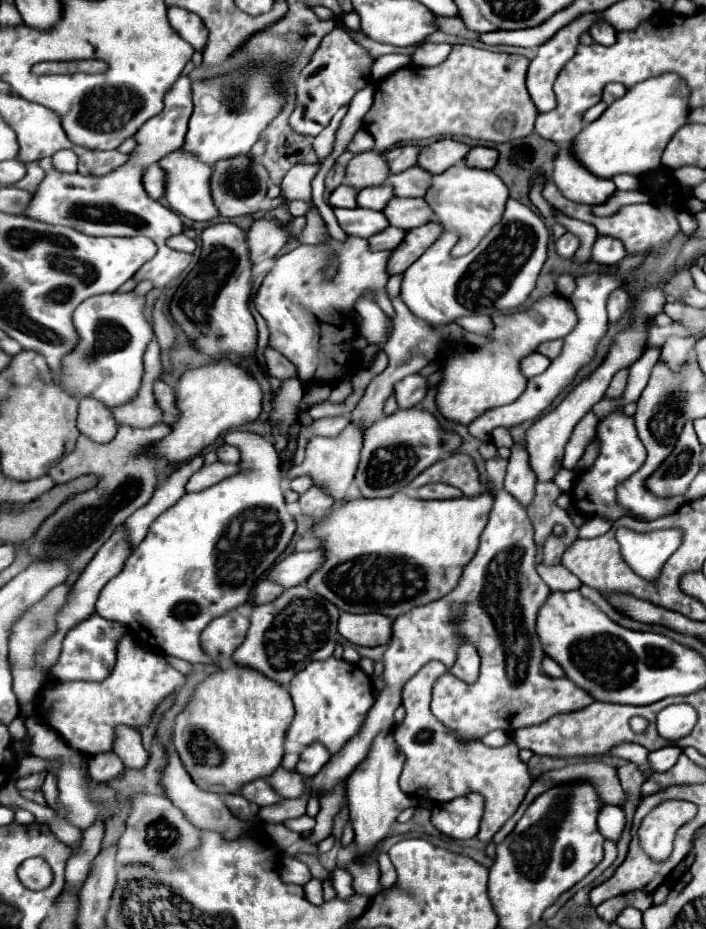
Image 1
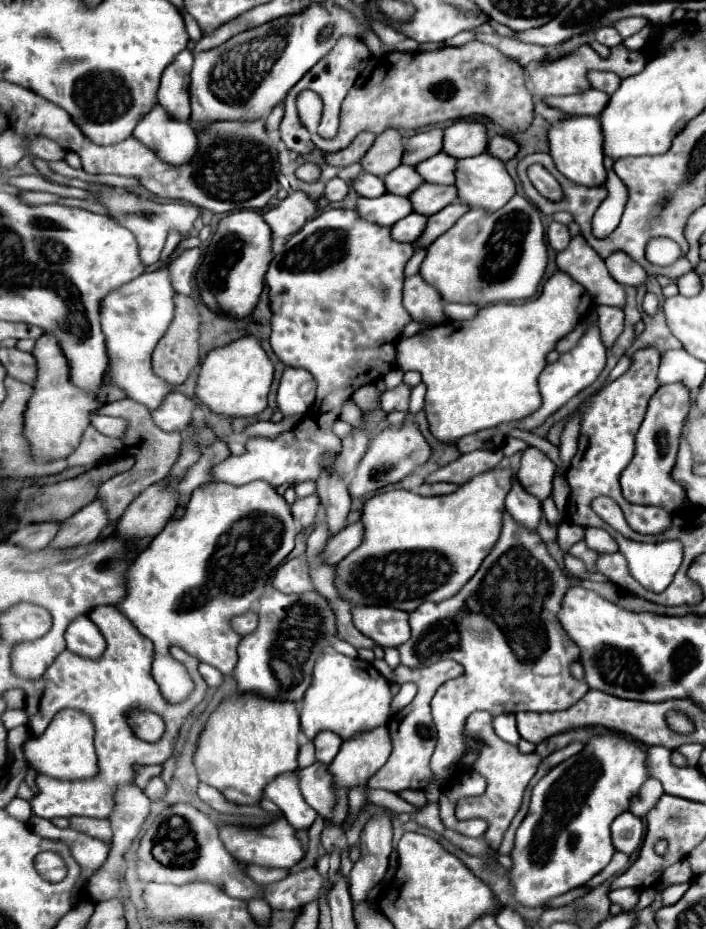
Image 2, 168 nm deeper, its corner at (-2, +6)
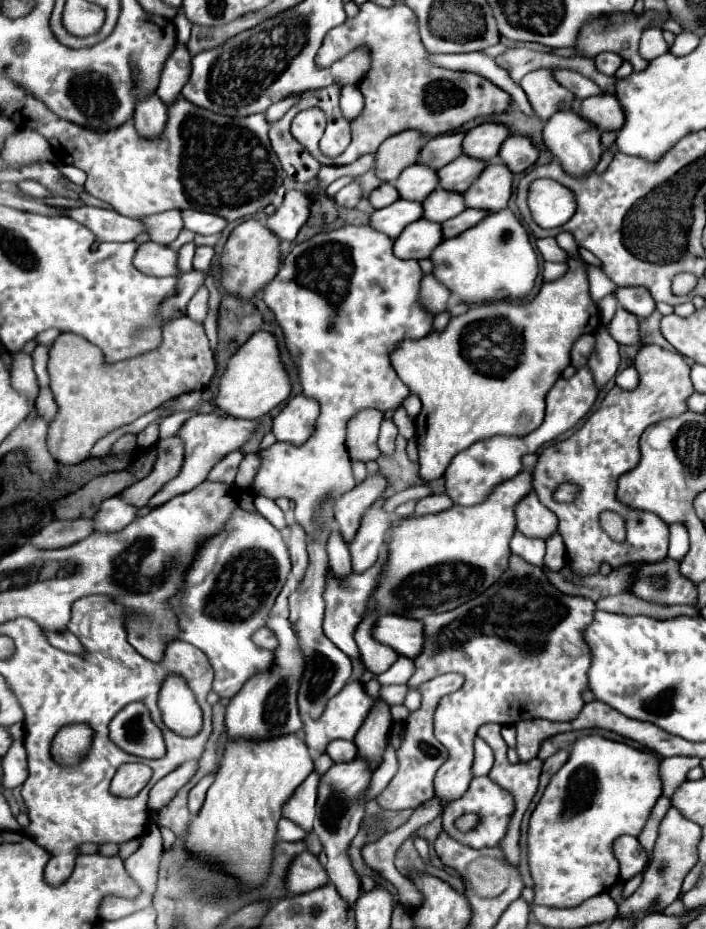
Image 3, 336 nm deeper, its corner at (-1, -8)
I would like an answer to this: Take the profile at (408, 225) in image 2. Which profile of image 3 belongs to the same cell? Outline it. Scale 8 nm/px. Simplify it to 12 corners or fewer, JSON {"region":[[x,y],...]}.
{"region":[[417,219],[395,239],[399,259],[425,259],[443,241],[441,225]]}

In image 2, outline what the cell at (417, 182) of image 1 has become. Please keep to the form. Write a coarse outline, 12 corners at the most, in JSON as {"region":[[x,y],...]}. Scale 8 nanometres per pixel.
{"region":[[444,151],[416,165],[428,183],[452,185],[458,159]]}

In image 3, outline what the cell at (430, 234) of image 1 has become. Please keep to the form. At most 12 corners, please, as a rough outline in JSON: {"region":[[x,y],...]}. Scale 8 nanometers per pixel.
{"region":[[465,209],[443,223],[443,239],[477,225],[487,213]]}

